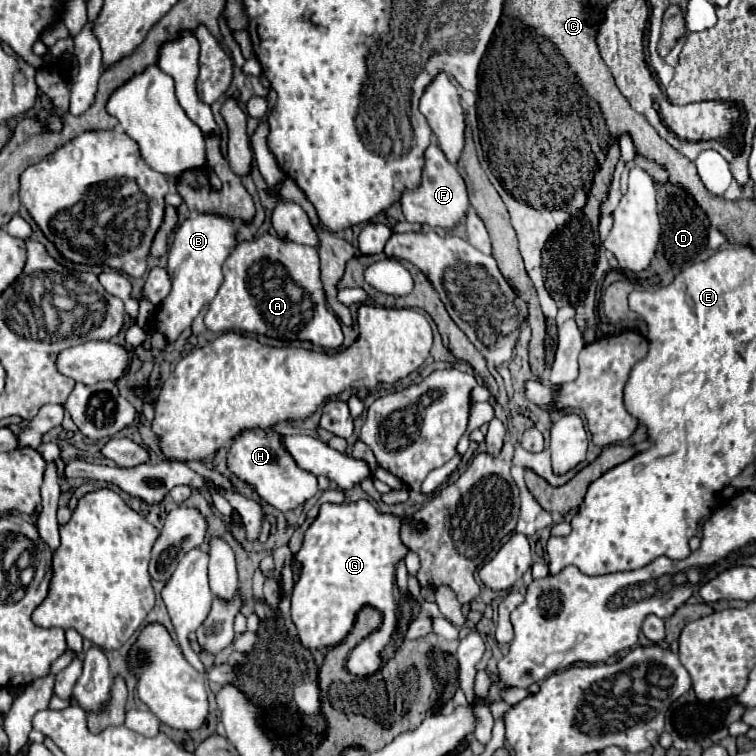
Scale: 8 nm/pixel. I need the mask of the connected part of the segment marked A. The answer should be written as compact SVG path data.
M269 234L237 244L225 260L223 284L209 304L205 326L215 334L247 332L277 340L307 340L327 350L343 346L341 322L329 312L325 288L319 280L317 250Z

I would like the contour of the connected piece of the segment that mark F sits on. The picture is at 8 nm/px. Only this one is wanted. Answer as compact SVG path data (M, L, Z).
M431 144L425 152L425 170L421 186L411 192L405 192L401 198L401 206L407 222L427 224L431 228L453 228L461 222L461 218L465 218L469 210L467 186L461 174L457 172L457 166L445 158L443 150L437 144Z

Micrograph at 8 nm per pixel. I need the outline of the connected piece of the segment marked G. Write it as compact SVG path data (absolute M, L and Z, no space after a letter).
M369 500L329 506L335 508L321 508L319 516L305 532L301 550L295 554L301 562L299 580L295 584L295 626L305 648L321 650L345 640L361 606L377 608L383 616L381 628L365 636L347 658L349 672L367 676L379 670L379 652L385 648L397 626L395 572L397 564L409 552L399 536L401 522L407 516L385 514Z

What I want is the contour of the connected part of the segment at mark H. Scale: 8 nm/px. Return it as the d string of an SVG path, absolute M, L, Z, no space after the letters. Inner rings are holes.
M253 428L253 430L243 430L231 444L227 452L227 468L243 482L255 488L259 494L261 502L271 504L273 508L281 512L295 510L297 506L305 504L309 498L315 496L317 492L317 476L299 468L297 462L291 458L291 454L285 450L281 434L263 430L263 428Z

